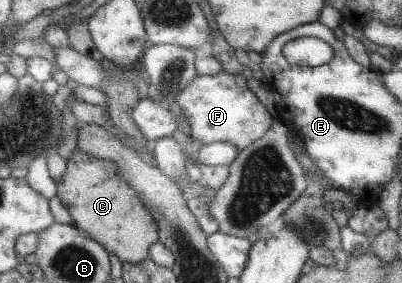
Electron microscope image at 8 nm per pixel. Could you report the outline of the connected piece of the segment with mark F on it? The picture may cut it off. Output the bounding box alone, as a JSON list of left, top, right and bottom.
[176,71,275,151]

